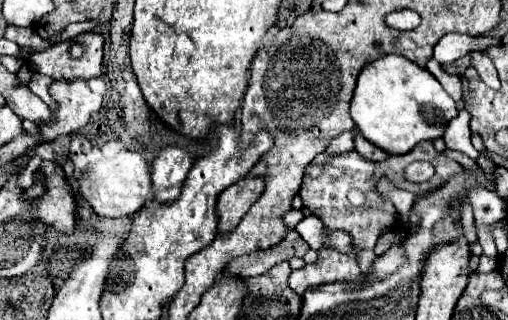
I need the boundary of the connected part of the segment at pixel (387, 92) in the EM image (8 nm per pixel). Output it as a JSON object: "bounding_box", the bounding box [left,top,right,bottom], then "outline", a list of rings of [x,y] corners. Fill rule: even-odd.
{"bounding_box":[351,54,457,154],"outline":[[[401,54],[383,56],[367,64],[357,80],[351,100],[351,118],[359,132],[389,154],[405,154],[423,140],[443,136],[451,118],[457,116],[455,100],[443,90],[431,72],[403,58]],[[439,110],[439,112],[421,112]]]}

